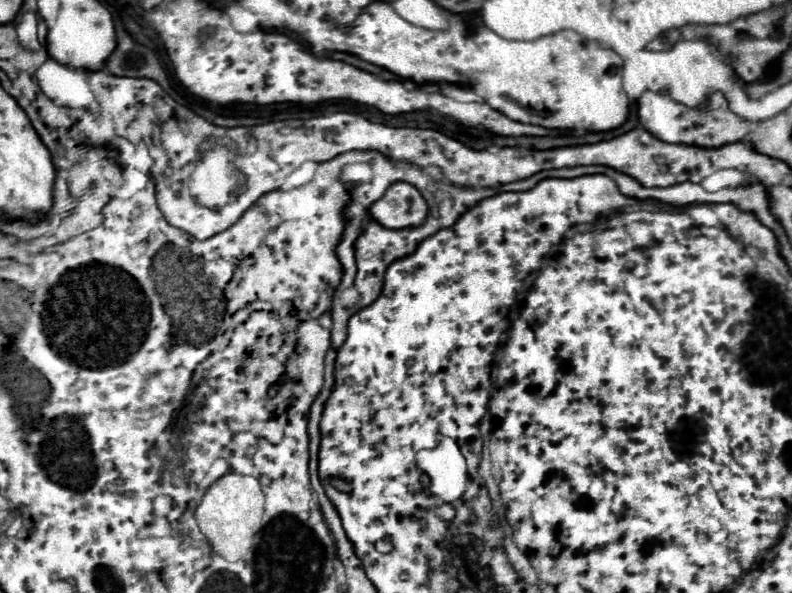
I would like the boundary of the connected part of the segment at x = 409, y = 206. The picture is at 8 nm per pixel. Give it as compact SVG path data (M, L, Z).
M395 182L383 198L369 206L369 216L385 228L419 226L427 216L427 204L415 186Z

